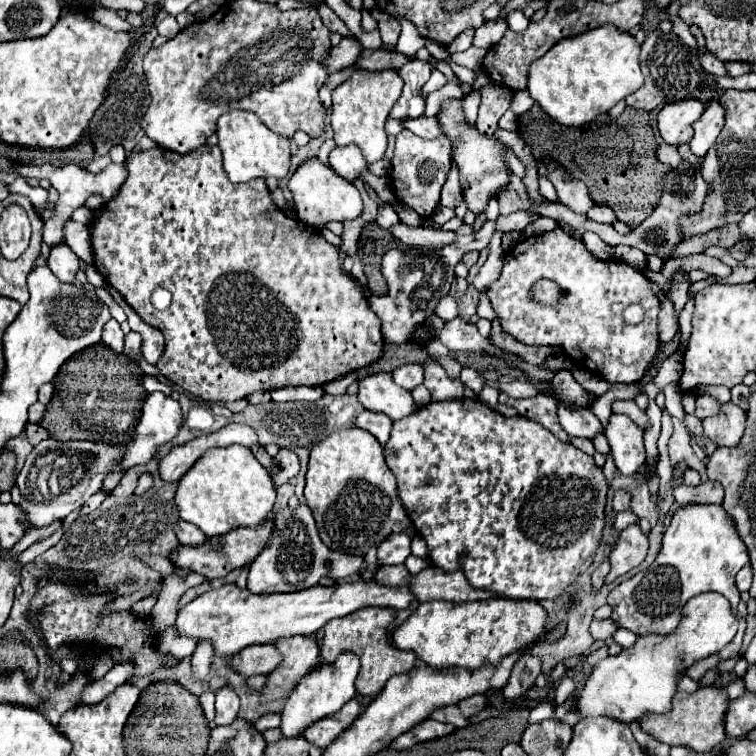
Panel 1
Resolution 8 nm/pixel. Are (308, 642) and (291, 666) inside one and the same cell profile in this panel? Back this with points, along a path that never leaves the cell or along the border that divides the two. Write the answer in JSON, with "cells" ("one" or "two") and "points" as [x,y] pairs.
{"cells":"one","points":[[295,654]]}

